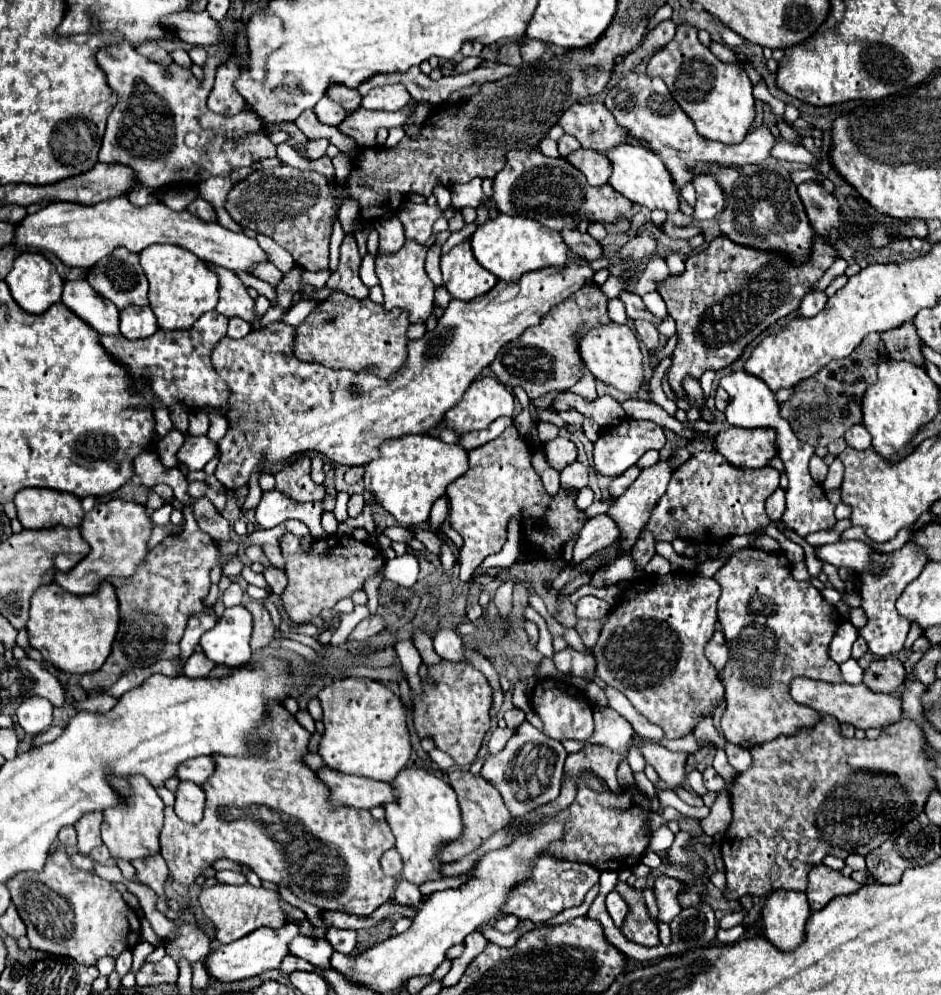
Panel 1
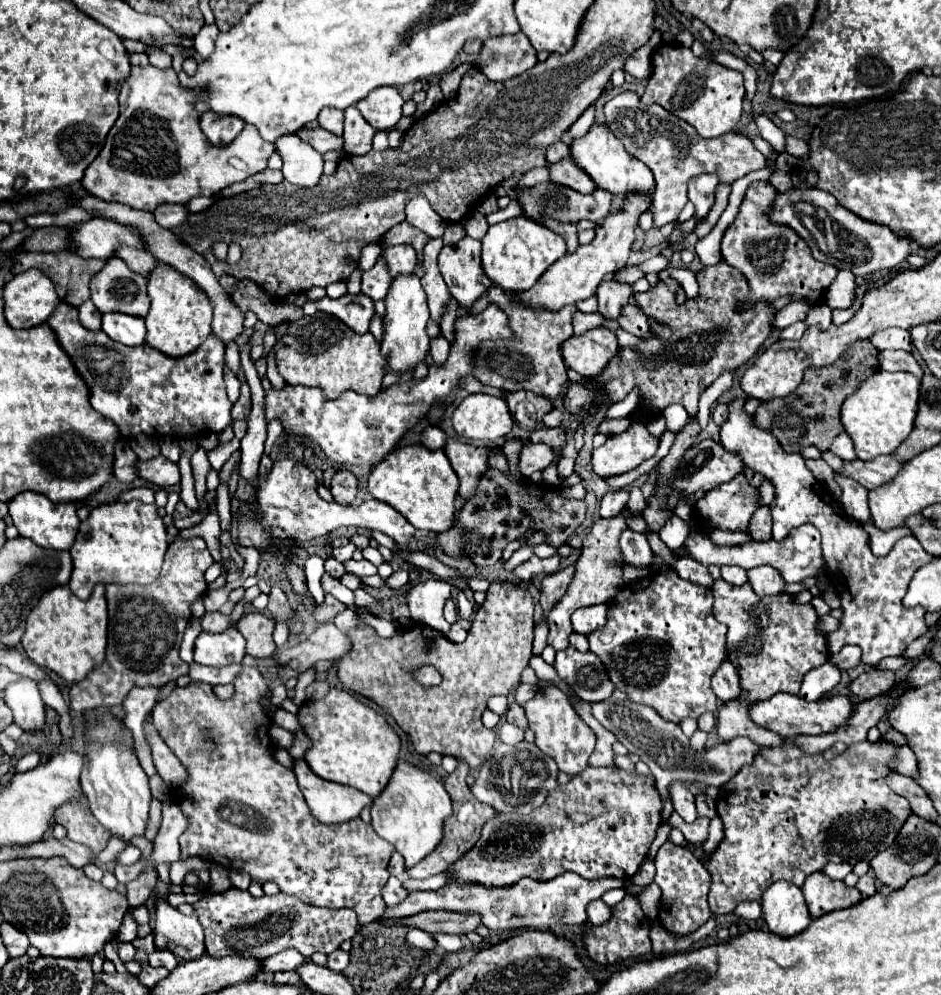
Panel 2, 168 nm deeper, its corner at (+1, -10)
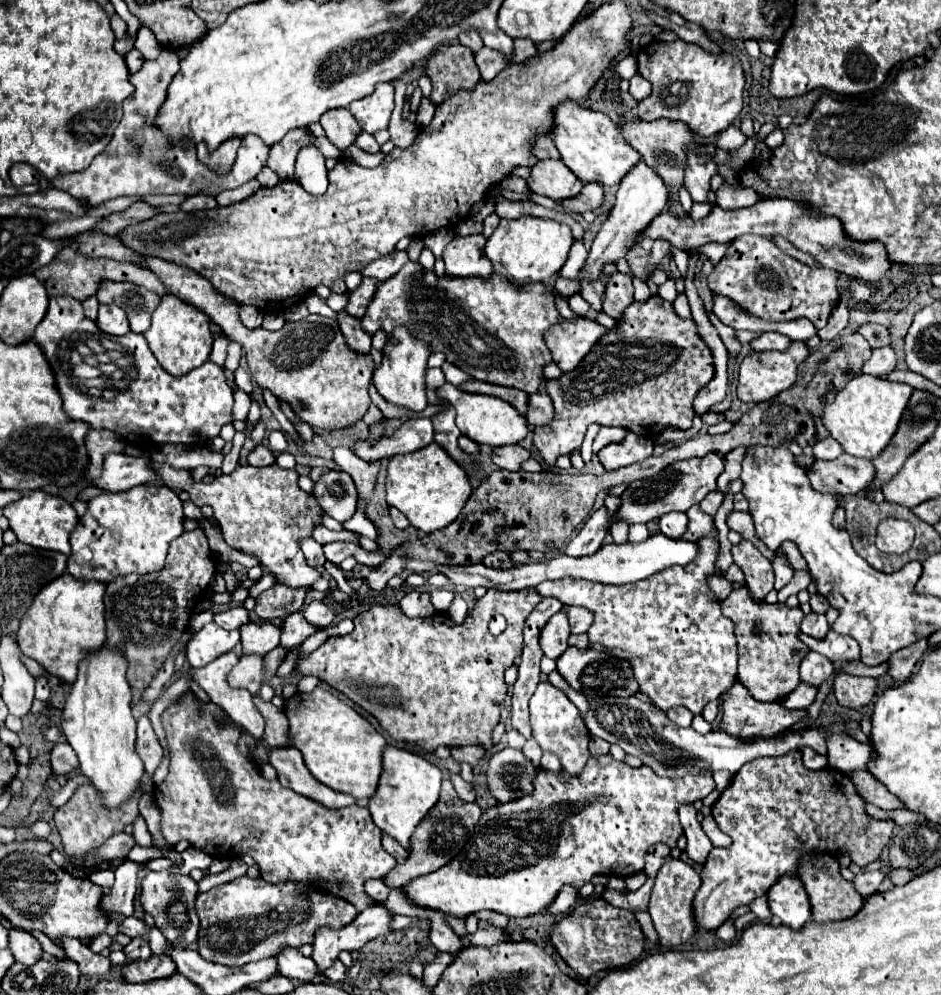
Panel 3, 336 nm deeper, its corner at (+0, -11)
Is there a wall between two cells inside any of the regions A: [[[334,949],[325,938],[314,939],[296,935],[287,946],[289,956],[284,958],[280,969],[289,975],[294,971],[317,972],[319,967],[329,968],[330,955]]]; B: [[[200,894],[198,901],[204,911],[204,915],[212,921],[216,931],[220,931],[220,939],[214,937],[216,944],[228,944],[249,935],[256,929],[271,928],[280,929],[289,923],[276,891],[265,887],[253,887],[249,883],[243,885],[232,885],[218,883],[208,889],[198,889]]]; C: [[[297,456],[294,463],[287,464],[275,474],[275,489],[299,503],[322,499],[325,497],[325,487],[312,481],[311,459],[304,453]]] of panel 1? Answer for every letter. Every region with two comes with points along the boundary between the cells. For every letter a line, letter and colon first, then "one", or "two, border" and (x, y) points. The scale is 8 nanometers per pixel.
A: two, border (289, 955), (293, 954), (305, 959), (317, 968)
B: one
C: one

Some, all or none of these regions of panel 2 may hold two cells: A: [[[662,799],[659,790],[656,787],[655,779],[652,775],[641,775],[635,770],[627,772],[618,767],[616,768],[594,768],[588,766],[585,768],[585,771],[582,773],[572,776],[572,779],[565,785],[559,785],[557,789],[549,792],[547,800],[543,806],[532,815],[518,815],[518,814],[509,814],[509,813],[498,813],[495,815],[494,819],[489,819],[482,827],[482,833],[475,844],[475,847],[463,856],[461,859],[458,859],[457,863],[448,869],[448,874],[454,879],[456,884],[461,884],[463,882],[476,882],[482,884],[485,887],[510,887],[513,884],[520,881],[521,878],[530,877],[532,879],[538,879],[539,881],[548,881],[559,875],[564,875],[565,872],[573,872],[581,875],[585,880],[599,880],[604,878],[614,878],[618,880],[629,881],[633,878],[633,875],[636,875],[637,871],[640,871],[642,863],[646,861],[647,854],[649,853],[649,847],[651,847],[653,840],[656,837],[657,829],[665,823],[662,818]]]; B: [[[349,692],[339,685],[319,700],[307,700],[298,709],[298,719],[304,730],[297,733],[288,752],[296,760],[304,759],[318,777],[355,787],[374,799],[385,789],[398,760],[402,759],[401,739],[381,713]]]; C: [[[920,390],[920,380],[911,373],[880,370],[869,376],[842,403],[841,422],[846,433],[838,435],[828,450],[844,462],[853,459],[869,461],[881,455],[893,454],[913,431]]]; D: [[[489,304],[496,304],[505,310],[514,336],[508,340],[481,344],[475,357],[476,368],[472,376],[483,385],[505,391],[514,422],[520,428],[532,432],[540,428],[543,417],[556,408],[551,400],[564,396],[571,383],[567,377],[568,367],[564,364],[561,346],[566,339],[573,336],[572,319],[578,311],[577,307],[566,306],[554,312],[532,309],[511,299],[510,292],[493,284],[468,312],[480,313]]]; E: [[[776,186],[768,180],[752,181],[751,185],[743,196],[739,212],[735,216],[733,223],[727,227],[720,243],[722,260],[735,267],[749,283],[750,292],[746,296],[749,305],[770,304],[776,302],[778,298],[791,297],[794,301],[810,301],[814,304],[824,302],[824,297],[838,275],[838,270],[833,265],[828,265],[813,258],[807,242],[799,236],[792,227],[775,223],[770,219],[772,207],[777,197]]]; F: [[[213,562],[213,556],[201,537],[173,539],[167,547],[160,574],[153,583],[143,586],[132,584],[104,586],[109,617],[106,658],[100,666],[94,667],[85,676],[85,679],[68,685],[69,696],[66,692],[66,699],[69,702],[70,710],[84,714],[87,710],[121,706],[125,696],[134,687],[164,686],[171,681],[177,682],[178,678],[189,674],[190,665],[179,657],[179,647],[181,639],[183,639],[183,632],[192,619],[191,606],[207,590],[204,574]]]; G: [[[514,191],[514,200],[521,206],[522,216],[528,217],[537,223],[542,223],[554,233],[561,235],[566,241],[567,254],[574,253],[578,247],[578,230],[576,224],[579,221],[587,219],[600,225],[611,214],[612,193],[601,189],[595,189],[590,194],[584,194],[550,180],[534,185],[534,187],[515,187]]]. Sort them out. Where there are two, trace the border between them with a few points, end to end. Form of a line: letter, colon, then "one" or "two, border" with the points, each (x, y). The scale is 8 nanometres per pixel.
A: one
B: two, border (304, 730), (303, 732), (311, 742), (310, 747), (304, 754), (304, 758)
C: two, border (846, 433), (852, 440), (853, 449), (858, 458)
D: two, border (506, 392), (521, 389), (531, 390), (536, 394), (544, 395), (551, 399)
E: one
F: one
G: two, border (541, 222), (545, 217), (550, 217), (560, 222), (576, 223)

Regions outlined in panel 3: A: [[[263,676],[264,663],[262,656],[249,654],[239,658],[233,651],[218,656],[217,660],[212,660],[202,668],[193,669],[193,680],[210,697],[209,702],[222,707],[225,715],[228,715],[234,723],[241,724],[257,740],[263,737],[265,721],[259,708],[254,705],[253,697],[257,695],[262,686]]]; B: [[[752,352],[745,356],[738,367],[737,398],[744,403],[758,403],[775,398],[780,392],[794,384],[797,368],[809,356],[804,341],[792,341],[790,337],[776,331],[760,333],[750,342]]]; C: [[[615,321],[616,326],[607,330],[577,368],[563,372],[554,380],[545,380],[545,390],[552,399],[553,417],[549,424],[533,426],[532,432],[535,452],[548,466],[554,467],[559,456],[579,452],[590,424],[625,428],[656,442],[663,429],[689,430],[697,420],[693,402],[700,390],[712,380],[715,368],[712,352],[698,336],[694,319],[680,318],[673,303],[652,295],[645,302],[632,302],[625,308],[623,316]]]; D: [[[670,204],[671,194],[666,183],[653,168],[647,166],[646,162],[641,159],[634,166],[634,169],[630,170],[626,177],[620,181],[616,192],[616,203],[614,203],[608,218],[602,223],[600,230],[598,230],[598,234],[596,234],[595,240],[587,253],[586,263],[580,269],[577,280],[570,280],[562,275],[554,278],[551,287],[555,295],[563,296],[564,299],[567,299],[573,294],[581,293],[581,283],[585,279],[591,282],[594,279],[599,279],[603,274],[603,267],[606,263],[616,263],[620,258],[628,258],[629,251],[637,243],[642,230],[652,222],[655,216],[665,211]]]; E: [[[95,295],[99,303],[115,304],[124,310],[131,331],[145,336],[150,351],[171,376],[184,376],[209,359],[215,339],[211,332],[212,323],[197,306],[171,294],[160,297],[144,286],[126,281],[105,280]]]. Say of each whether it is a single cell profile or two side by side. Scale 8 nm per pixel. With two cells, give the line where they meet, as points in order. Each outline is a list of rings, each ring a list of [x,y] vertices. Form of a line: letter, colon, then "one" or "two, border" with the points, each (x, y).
A: two, border (239, 658), (229, 670), (227, 680), (233, 688), (242, 687), (252, 697)
B: two, border (793, 341), (782, 351), (752, 351)
C: one
D: one
E: two, border (162, 297), (150, 316), (149, 327), (142, 333)

